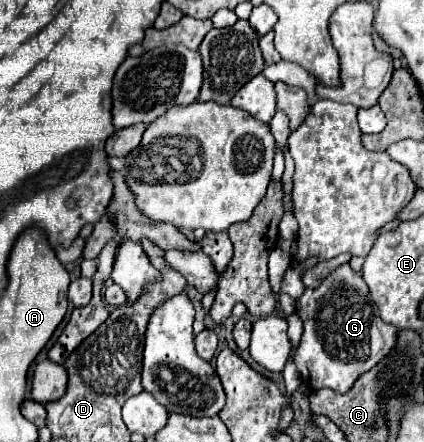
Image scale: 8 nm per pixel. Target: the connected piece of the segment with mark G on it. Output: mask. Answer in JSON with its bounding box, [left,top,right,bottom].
[293,264,397,390]

